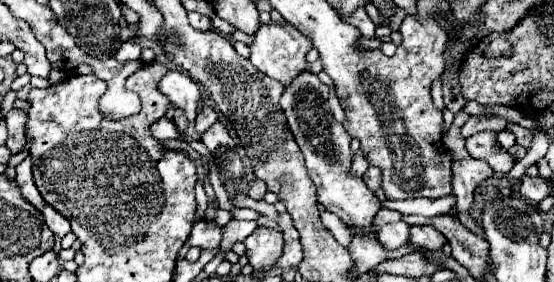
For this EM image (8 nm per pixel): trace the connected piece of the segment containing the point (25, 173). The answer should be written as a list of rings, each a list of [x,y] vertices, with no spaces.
[[[26,157],[18,167],[16,167],[16,185],[20,187],[20,193],[22,193],[22,197],[28,201],[28,203],[32,203],[32,205],[36,205],[36,209],[44,209],[44,199],[40,197],[40,193],[38,193],[38,189],[36,189],[36,185],[34,185],[34,179],[32,179],[32,161],[30,161],[30,157]]]

